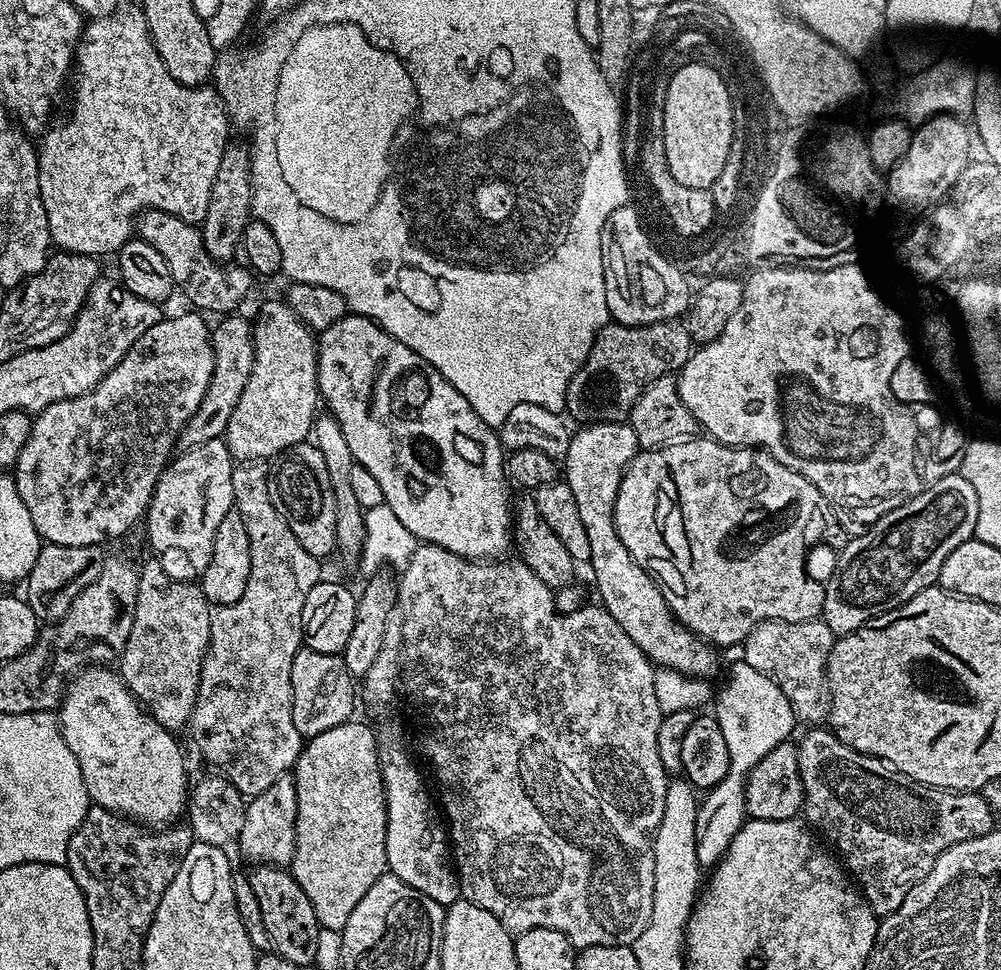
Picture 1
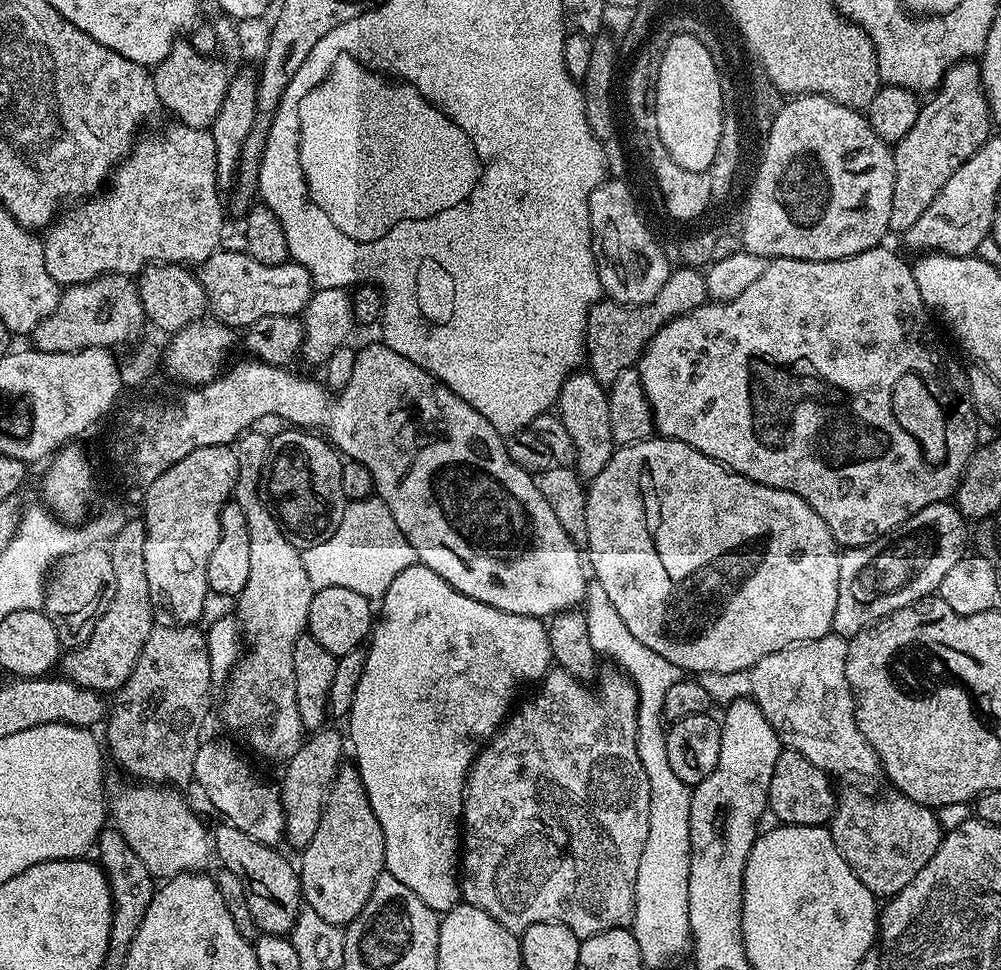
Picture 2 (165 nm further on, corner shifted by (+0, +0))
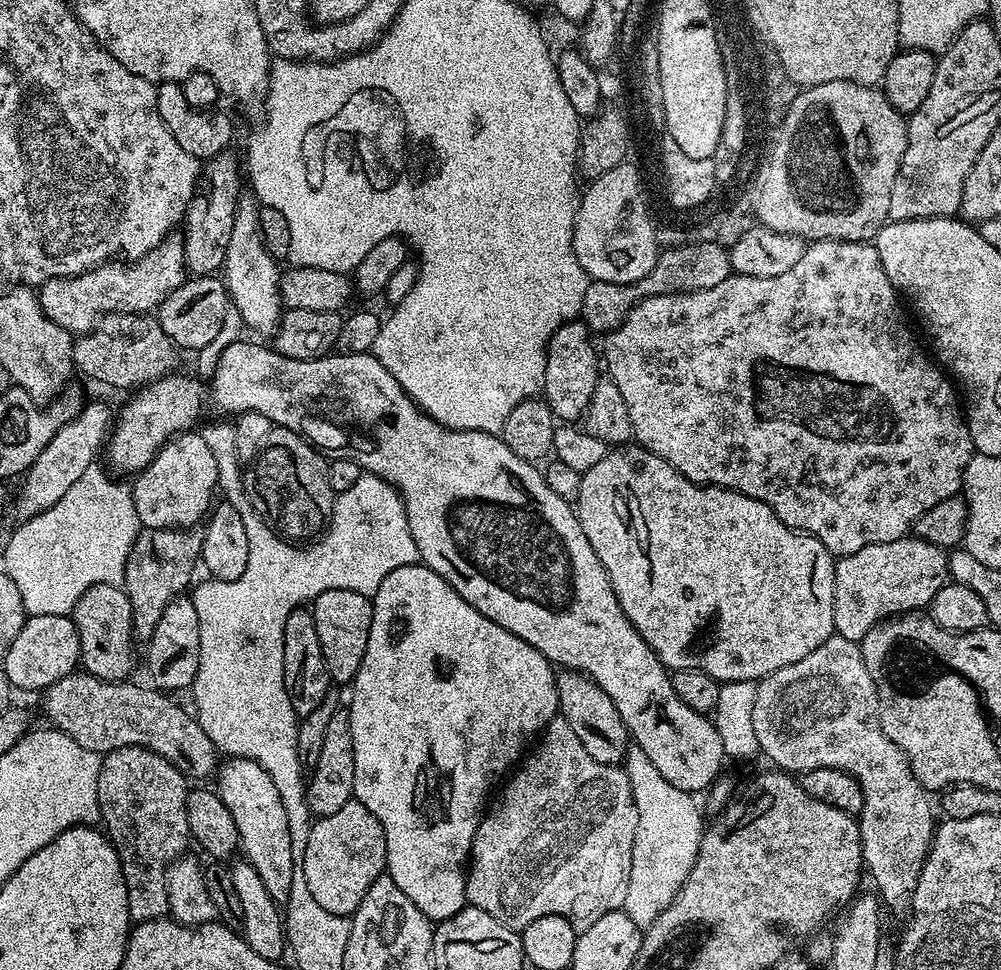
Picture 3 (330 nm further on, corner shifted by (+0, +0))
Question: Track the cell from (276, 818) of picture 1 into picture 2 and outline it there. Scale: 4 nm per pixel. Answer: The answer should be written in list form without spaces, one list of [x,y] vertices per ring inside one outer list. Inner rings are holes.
[[[320,730],[309,735],[300,748],[283,765],[284,781],[279,781],[280,801],[284,807],[284,835],[287,843],[292,843],[296,850],[302,850],[314,838],[314,830],[318,830],[318,822],[324,813],[324,802],[326,793],[332,789],[332,784],[336,780],[336,774],[342,767],[344,752],[346,756],[346,740],[343,735],[329,730]]]

